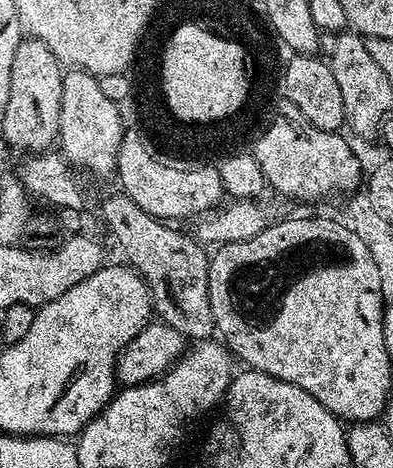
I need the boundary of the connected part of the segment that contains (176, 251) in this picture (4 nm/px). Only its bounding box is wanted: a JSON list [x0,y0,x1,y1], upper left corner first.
[101,191,215,342]

